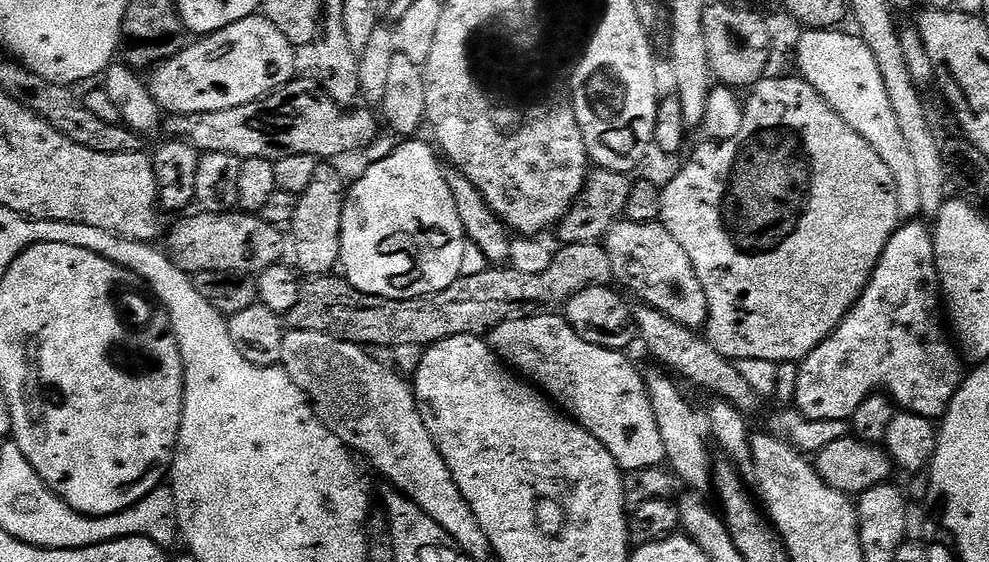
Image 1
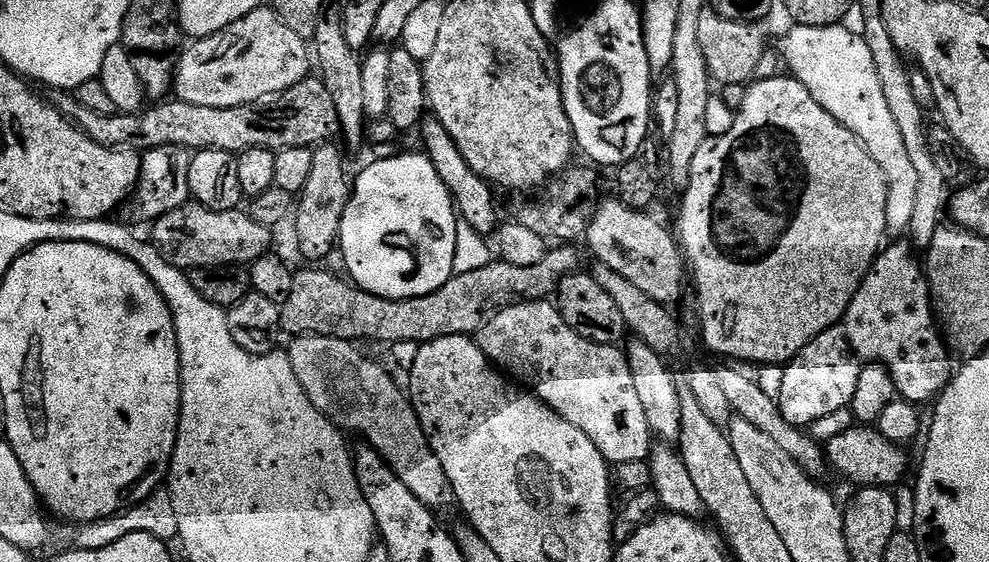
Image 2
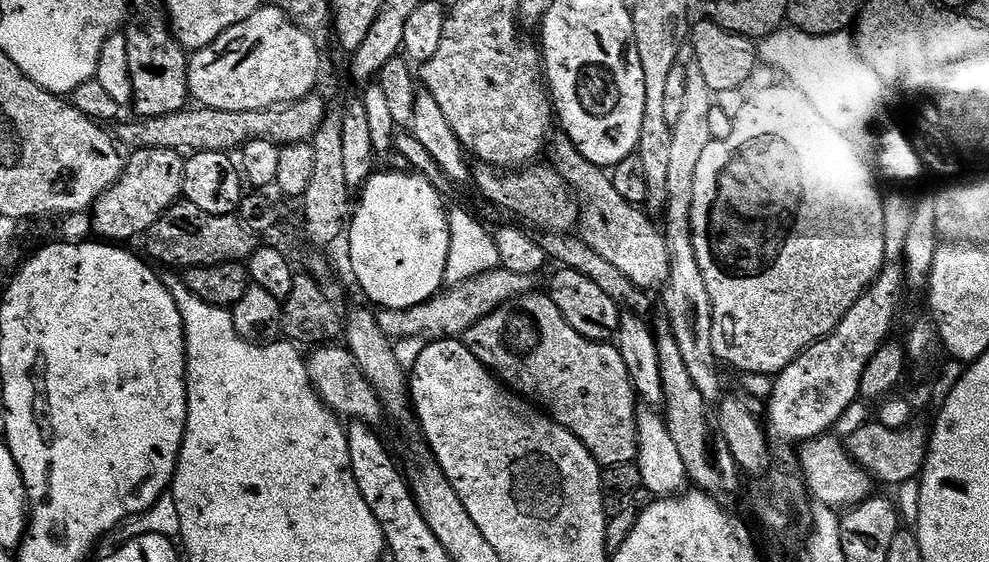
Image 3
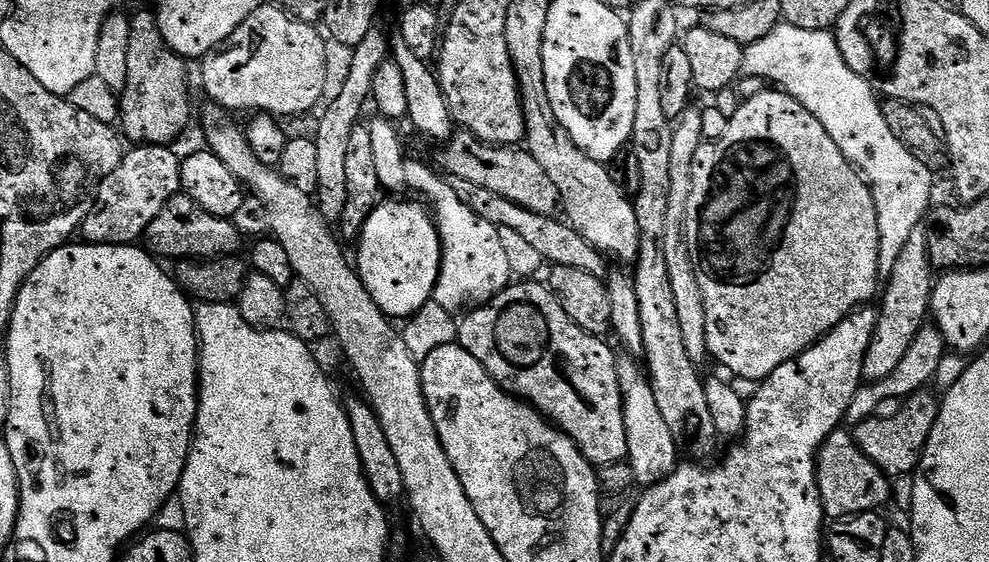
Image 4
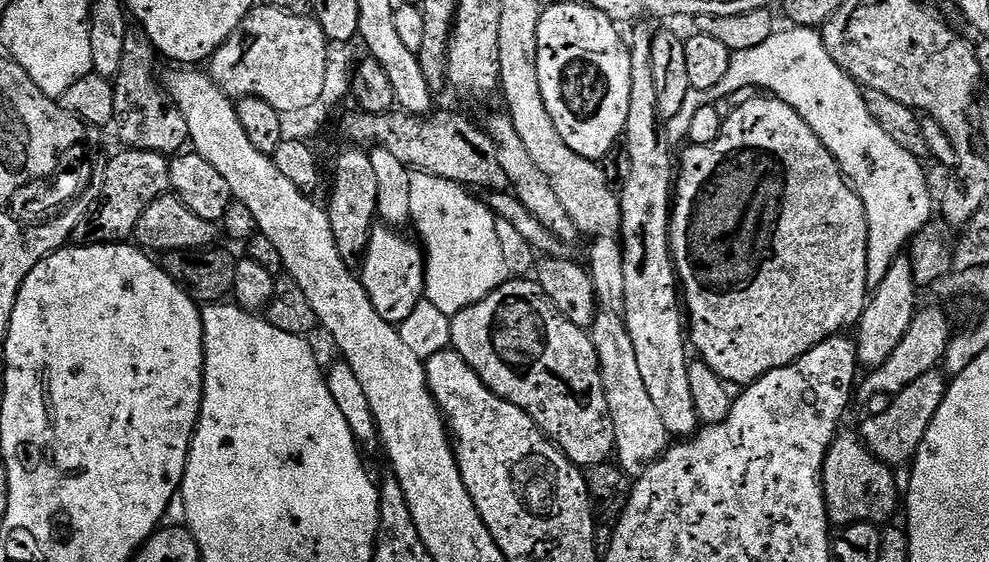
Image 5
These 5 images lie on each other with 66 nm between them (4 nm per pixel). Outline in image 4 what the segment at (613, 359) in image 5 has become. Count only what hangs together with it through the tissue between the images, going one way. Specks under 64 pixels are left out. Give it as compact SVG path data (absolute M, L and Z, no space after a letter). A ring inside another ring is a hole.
M624 354L617 359L616 369L620 393L624 396L624 422L626 424L626 446L628 447L626 462L634 470L637 484L651 486L662 482L678 467L678 459L676 460L678 446L662 418L662 413L658 411L654 390L641 365L633 357Z

